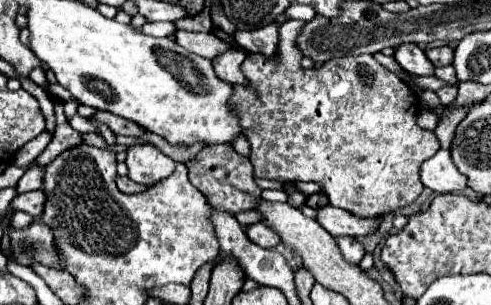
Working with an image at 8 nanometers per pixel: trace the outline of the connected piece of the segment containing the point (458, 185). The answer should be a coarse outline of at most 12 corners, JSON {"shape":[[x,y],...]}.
{"shape":[[450,150],[422,164],[426,188],[446,194],[468,188]]}

